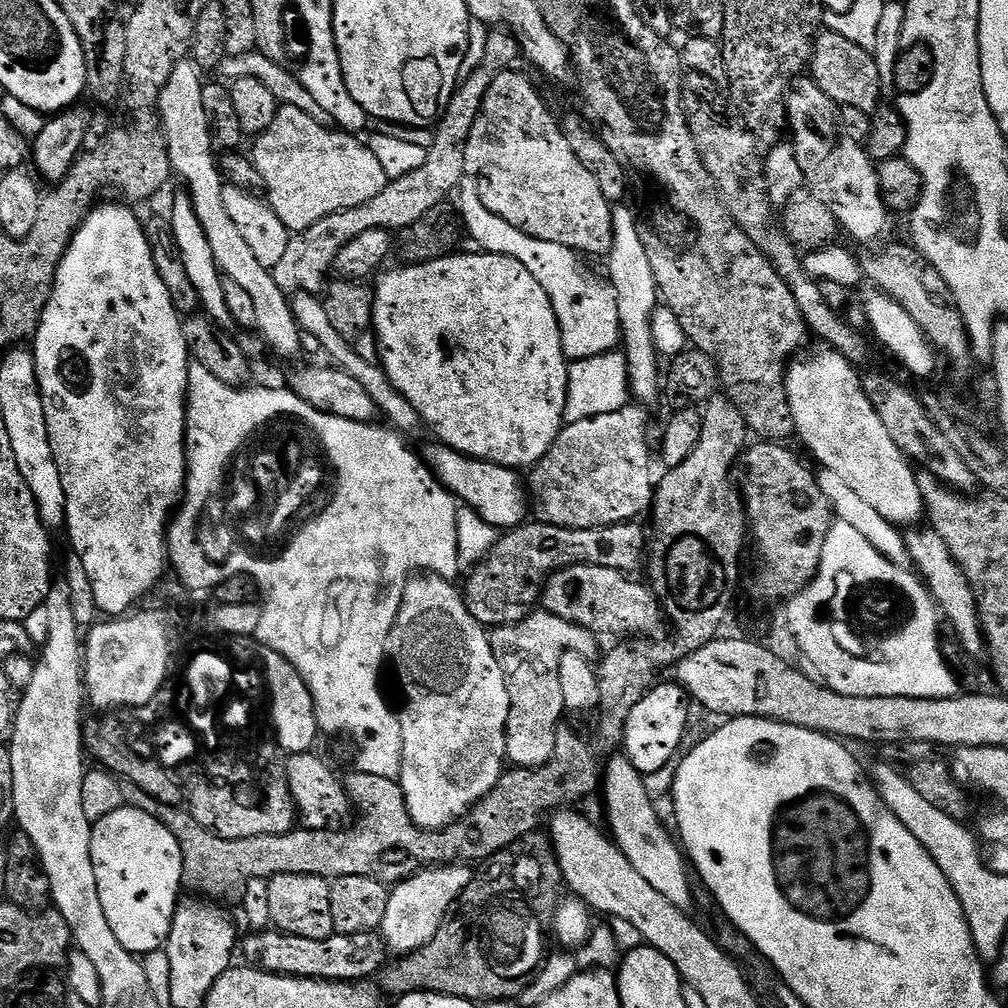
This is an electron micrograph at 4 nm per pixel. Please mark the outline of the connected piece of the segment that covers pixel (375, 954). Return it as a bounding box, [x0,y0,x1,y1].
[242,930,386,982]

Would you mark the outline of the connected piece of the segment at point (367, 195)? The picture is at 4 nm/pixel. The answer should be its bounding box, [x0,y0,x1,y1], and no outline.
[250,107,389,234]

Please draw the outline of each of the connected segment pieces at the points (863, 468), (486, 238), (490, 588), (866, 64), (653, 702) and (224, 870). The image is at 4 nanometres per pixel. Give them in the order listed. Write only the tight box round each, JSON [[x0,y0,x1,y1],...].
[[784,350,926,525],[458,179,621,361],[462,522,646,626],[810,30,882,114],[622,682,690,778],[124,726,602,902]]

